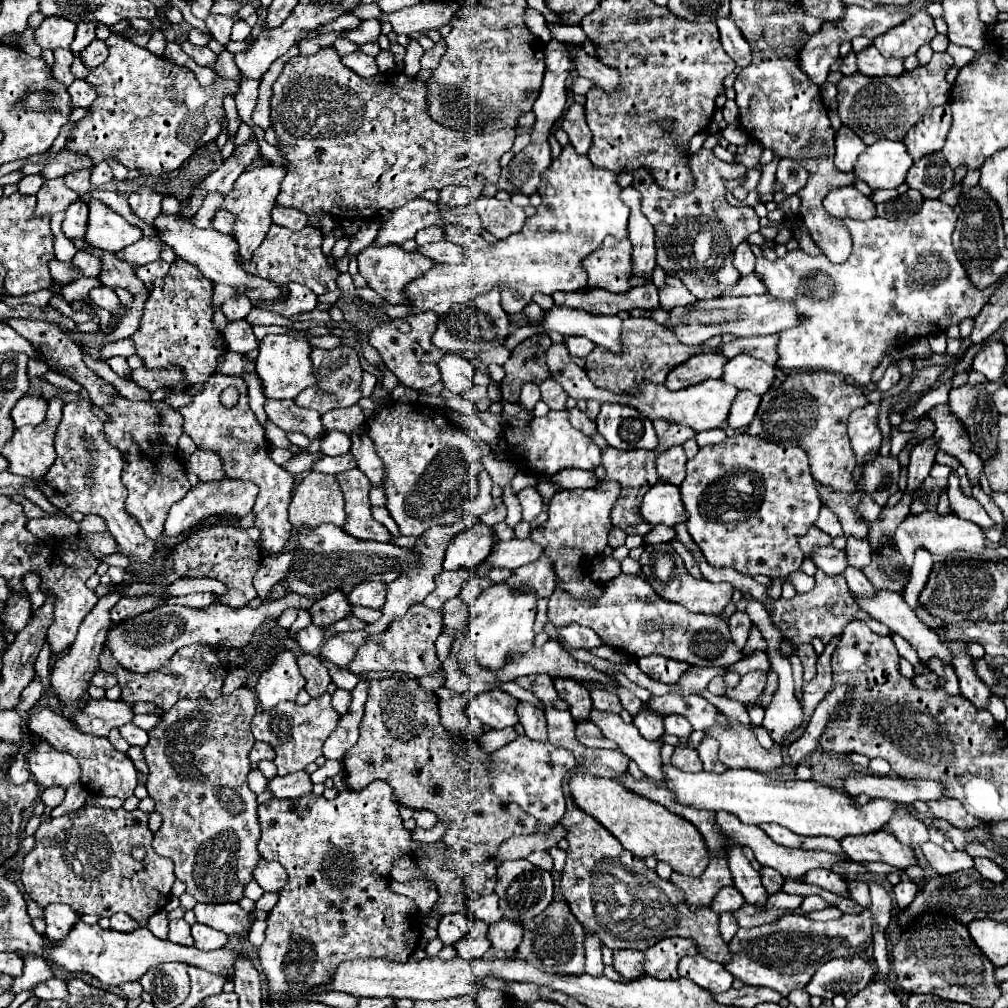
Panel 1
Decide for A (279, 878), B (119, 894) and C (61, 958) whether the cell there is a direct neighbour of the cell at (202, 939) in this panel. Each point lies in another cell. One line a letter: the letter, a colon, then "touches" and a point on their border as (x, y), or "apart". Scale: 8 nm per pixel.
A: apart
B: apart
C: touches (207, 951)

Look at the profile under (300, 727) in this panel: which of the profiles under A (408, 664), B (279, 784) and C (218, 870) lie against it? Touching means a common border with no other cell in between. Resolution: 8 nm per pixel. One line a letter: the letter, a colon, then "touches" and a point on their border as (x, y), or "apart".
A: apart
B: touches (291, 772)
C: touches (250, 728)

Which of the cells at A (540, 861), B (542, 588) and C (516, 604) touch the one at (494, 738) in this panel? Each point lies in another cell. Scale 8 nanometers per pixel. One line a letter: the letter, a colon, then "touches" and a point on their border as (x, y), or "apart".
A: apart
B: apart
C: apart

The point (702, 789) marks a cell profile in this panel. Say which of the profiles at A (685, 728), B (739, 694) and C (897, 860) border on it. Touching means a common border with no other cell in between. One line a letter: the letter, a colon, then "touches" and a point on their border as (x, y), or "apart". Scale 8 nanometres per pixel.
A: apart
B: apart
C: touches (862, 834)

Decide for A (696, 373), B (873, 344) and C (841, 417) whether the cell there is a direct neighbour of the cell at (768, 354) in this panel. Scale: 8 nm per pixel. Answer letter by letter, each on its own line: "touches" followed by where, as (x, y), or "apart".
A: touches (723, 351)
B: touches (776, 349)
C: apart

